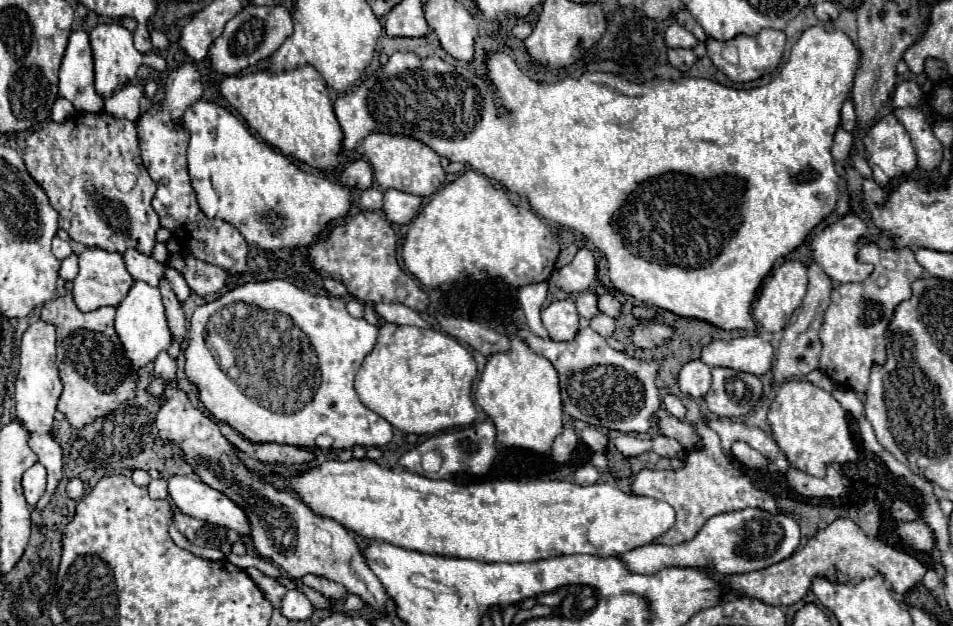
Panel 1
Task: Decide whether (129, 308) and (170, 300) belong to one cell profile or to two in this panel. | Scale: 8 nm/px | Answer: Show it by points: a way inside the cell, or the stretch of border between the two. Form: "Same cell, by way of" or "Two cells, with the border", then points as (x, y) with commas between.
Two cells, with the border (158, 286), (162, 294), (168, 325), (173, 337), (173, 343), (167, 352)

